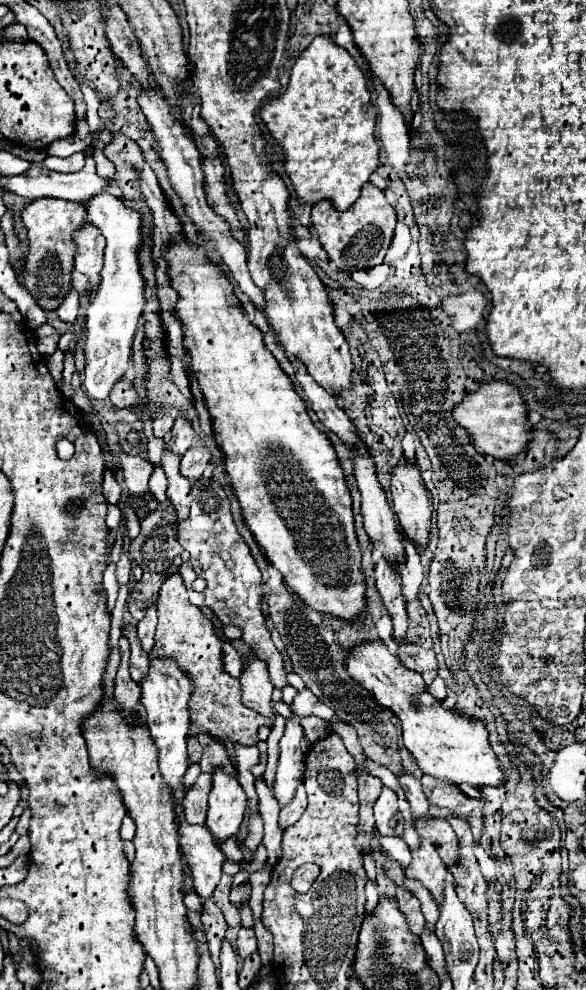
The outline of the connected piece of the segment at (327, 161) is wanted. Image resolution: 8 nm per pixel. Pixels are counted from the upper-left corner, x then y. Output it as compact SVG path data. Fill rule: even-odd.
M315 36L313 42L301 52L297 64L291 70L289 86L277 100L267 102L261 108L261 118L267 124L271 136L285 150L285 172L289 174L301 202L331 200L337 210L347 210L361 192L361 186L379 166L379 146L373 134L375 108L367 90L365 72L357 66L351 54L337 46L331 36Z

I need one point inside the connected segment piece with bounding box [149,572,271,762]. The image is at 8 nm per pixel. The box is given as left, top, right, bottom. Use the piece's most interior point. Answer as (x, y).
(184, 635)

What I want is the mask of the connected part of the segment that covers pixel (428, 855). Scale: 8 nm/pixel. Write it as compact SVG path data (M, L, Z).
M421 840L421 848L413 852L413 860L409 868L405 870L409 878L417 878L427 886L433 894L433 898L439 902L443 894L443 882L445 882L445 866L435 850L435 844L429 840Z

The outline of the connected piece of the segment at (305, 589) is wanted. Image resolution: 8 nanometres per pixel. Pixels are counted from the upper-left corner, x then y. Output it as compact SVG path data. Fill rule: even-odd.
M183 238L179 240L177 244L173 244L169 248L169 252L165 254L167 262L169 262L169 278L171 278L171 284L173 288L179 292L179 302L175 306L177 310L177 316L181 318L181 322L185 324L183 332L185 332L185 348L189 350L191 354L191 366L193 366L193 372L197 376L197 382L199 382L199 388L203 392L203 398L205 398L205 406L207 410L211 412L211 418L213 418L213 428L219 432L221 440L219 440L219 446L225 454L225 470L227 474L231 476L231 486L241 502L241 510L243 510L243 518L245 518L245 524L247 528L253 532L259 548L263 550L265 558L283 574L283 580L285 584L315 612L323 612L323 614L331 614L335 618L341 618L345 622L355 622L359 620L365 610L367 610L367 596L365 596L365 574L361 570L361 548L359 548L359 542L357 542L357 536L355 536L355 526L353 526L353 512L351 512L351 494L349 494L349 488L345 484L345 476L343 476L343 470L339 466L339 460L337 460L337 454L335 454L335 448L331 446L329 438L325 432L317 430L315 424L311 422L309 414L307 414L307 406L303 402L303 398L295 392L293 388L293 382L289 380L289 376L281 370L279 362L273 358L271 352L267 352L265 344L263 344L263 332L253 326L247 318L247 312L243 310L241 302L235 298L233 294L233 286L229 284L227 278L223 278L223 272L219 266L211 264L205 256L205 250L203 248L193 248L189 246L189 242Z

